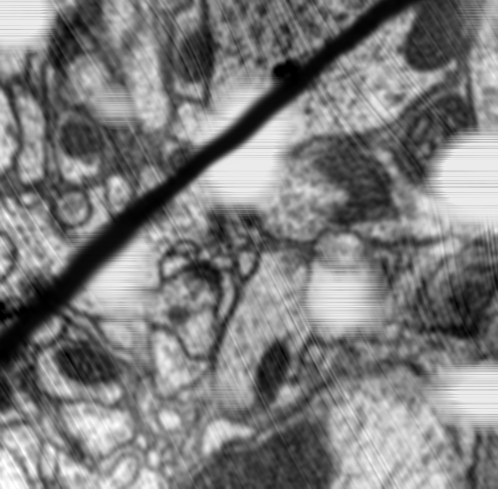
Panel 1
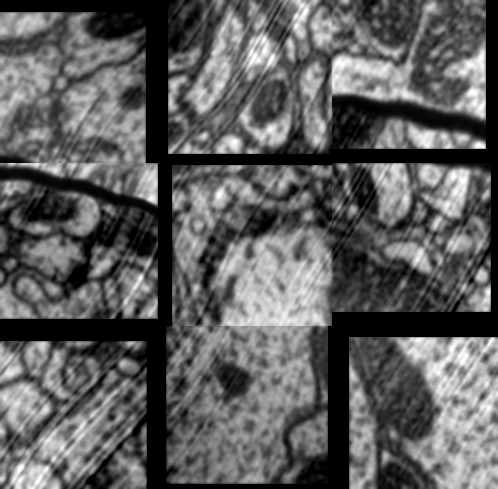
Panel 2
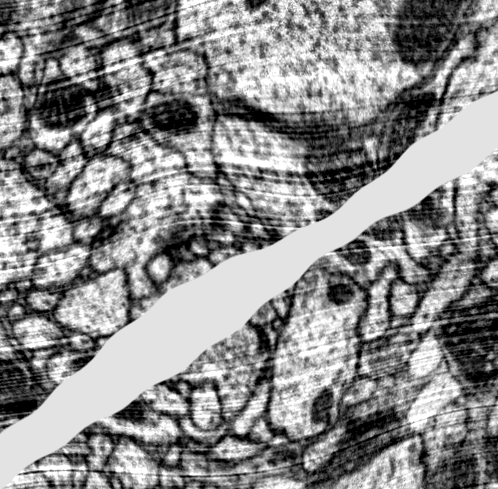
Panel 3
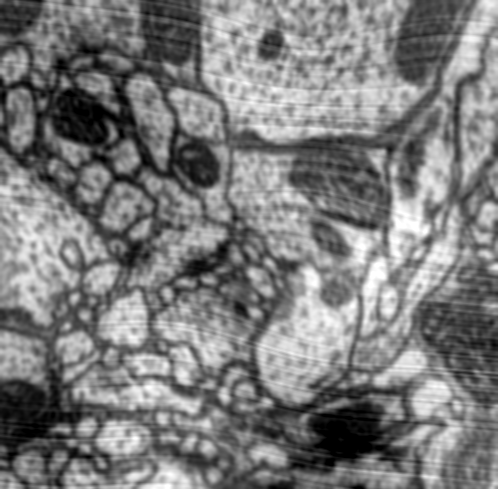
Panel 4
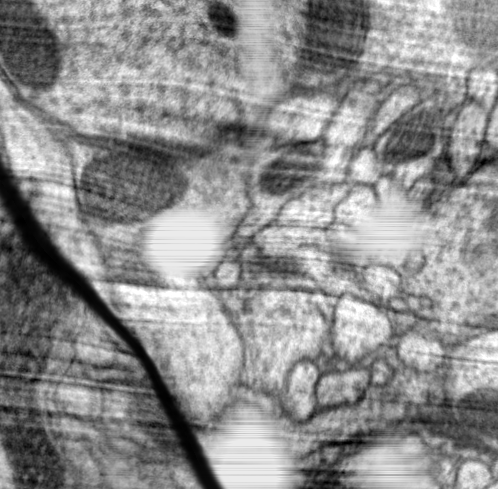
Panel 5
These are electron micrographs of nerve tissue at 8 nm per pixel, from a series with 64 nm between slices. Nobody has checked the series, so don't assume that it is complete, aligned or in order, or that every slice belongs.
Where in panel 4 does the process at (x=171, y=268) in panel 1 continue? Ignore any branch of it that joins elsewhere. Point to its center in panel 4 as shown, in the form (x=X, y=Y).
(x=167, y=293)

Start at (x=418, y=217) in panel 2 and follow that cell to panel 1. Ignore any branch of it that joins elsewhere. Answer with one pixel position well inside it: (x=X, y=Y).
(x=203, y=391)

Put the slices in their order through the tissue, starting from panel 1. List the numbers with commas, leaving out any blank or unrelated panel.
1, 2, 3, 4, 5

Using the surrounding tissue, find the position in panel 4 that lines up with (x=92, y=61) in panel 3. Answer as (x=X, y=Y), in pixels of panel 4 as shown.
(x=107, y=77)

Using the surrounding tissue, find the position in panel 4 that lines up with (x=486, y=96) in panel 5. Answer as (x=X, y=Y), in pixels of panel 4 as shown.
(x=9, y=80)

